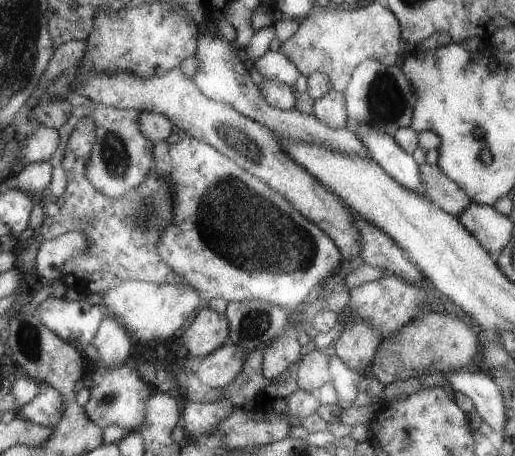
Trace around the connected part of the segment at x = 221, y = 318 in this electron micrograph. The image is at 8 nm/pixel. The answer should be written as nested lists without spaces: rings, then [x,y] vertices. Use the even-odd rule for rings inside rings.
[[[203,307],[196,312],[190,325],[182,332],[180,342],[186,346],[188,354],[199,360],[222,346],[226,335],[227,320],[223,313]]]

